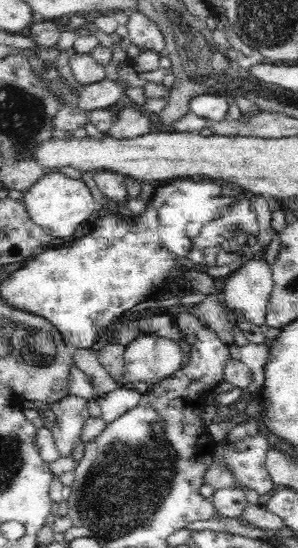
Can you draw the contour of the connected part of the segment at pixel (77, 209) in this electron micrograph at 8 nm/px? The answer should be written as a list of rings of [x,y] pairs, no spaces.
[[[58,170],[44,174],[23,194],[20,202],[24,205],[31,221],[45,228],[49,235],[57,239],[77,235],[79,225],[91,222],[93,215],[98,211],[97,202],[85,182],[81,179],[68,178]]]

